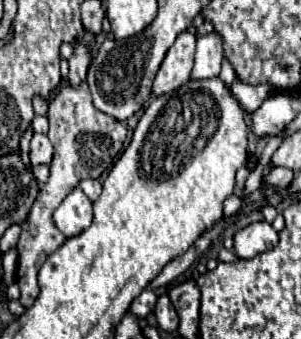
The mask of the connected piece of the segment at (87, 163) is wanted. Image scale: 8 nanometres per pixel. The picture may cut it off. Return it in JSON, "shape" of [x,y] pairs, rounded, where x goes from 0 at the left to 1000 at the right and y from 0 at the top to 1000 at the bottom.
{"shape":[[[276,242],[256,260],[203,254],[189,283],[163,301],[163,413],[183,431],[176,472],[163,484],[169,519],[150,549],[136,549],[123,590],[110,596],[90,649],[76,655],[76,684],[56,720],[63,737],[63,779],[56,779],[56,838],[70,850],[63,891],[96,909],[116,879],[130,873],[130,838],[123,838],[123,802],[143,785],[150,761],[183,743],[223,702],[203,690],[169,631],[176,619],[209,596],[209,584],[282,525],[329,531],[336,513],[369,496],[389,454],[409,442],[409,419],[422,407],[422,372],[415,360],[382,354],[375,342],[322,324],[302,301],[296,254]]]}

